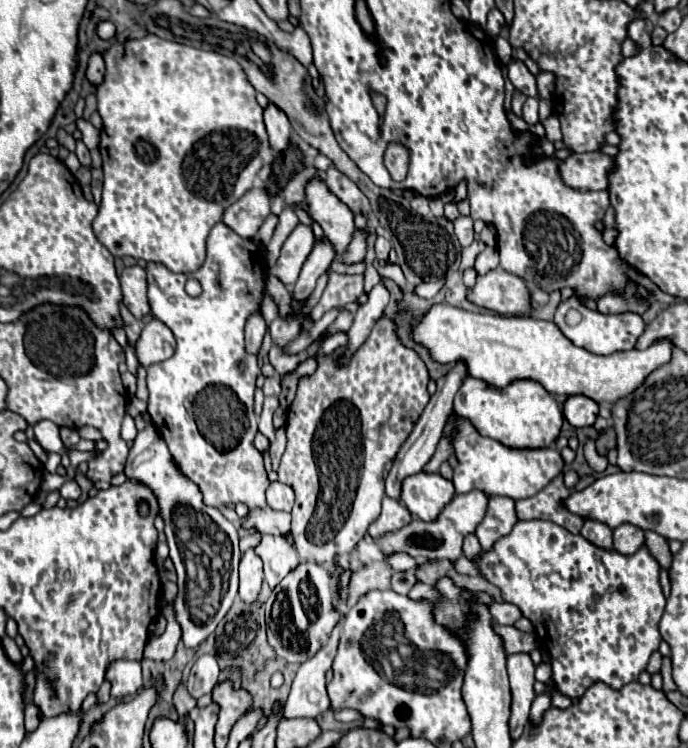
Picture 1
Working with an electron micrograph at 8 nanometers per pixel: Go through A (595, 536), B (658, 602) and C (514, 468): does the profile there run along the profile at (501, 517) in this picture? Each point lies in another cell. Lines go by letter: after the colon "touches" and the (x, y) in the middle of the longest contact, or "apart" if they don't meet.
A: apart
B: touches (500, 537)
C: touches (504, 496)

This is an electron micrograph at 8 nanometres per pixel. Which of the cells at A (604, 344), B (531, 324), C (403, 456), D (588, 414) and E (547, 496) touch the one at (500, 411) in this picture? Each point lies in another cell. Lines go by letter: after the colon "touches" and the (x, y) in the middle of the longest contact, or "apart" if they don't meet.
A: apart
B: touches (511, 382)
C: touches (456, 393)
D: touches (563, 415)
E: apart

